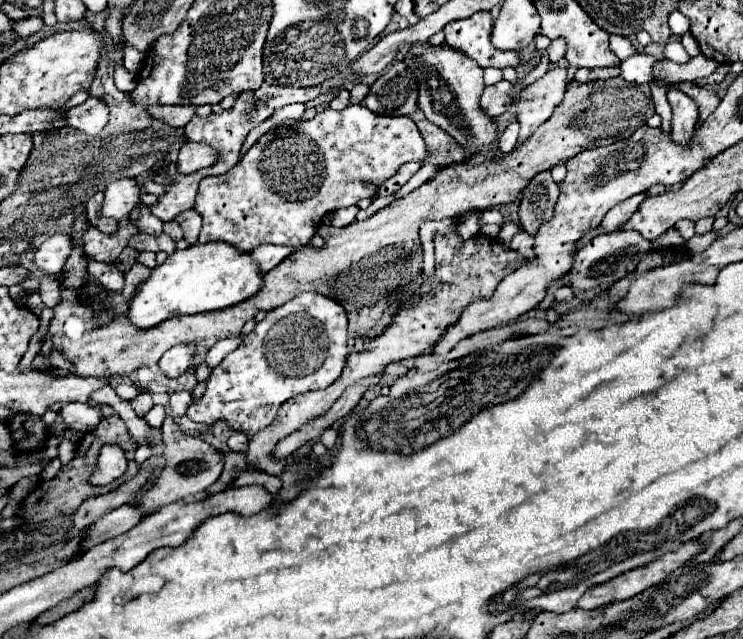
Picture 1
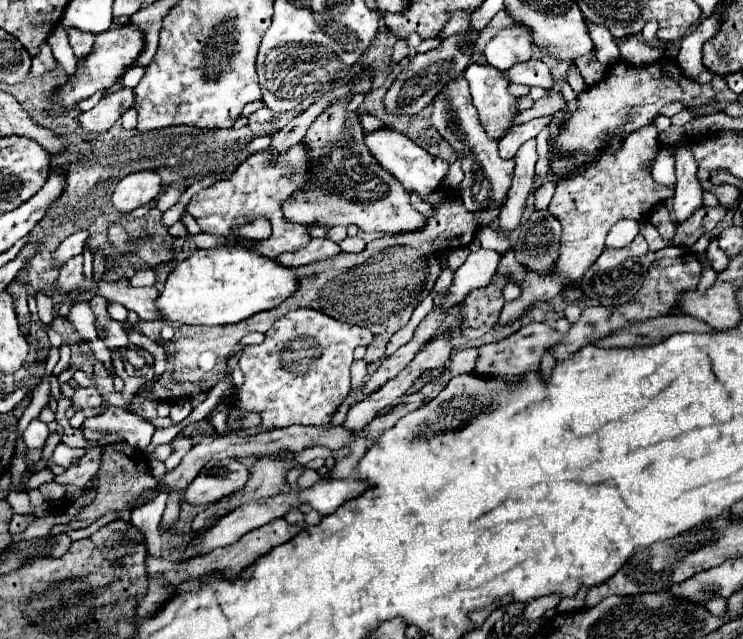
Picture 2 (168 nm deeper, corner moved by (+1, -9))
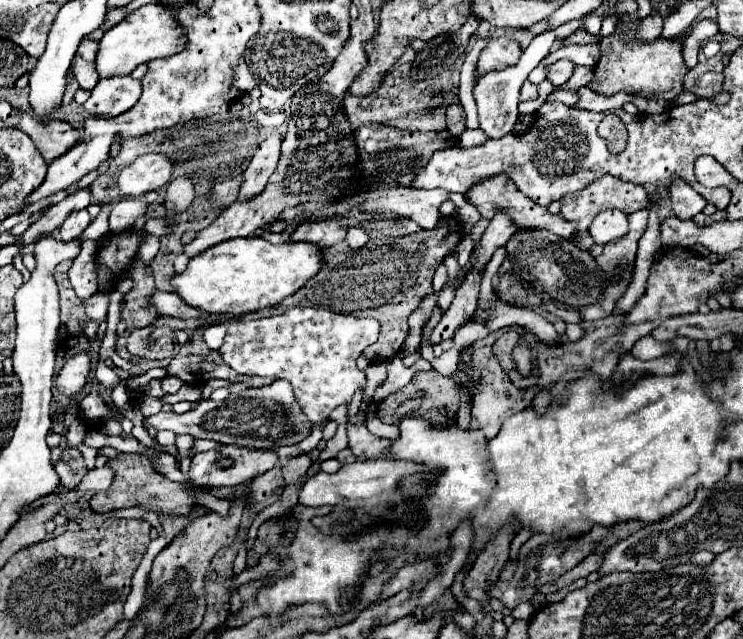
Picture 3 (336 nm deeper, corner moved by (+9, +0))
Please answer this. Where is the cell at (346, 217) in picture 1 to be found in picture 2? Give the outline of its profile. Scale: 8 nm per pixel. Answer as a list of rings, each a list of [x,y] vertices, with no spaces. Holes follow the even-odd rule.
[[[347,236],[345,240],[339,242],[339,246],[341,246],[341,250],[345,250],[345,252],[361,252],[361,250],[365,248],[365,240],[361,240],[361,238],[357,238],[357,236]]]

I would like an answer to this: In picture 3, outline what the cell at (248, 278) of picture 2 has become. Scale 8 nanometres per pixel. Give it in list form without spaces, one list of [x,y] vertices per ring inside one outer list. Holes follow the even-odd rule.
[[[261,237],[233,239],[197,257],[189,259],[185,273],[173,277],[175,293],[181,299],[205,313],[245,315],[281,303],[285,297],[297,293],[309,277],[315,277],[325,267],[323,249],[309,241],[285,241],[271,245]]]

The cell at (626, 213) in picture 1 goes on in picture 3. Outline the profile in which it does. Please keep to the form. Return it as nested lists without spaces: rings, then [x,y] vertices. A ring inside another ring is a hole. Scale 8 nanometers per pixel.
[[[607,209],[593,219],[593,223],[589,225],[589,233],[599,245],[619,239],[627,233],[627,215],[617,209]]]

